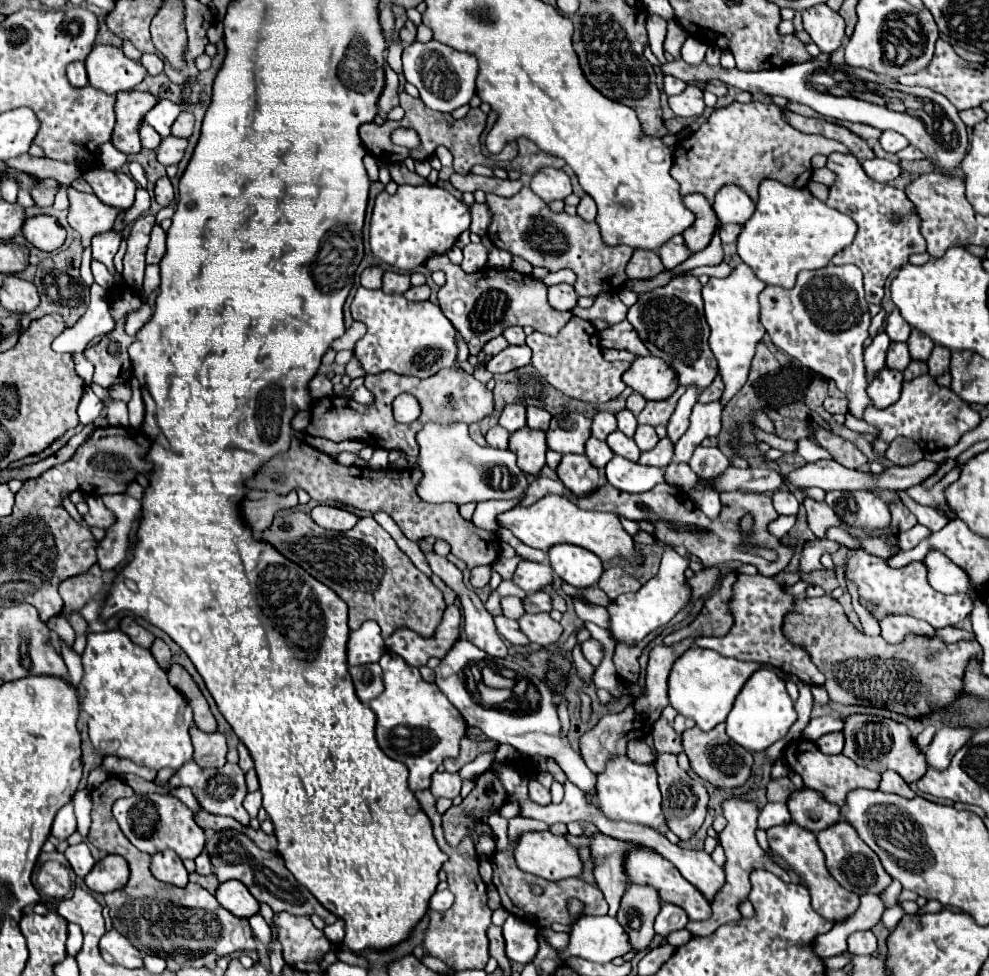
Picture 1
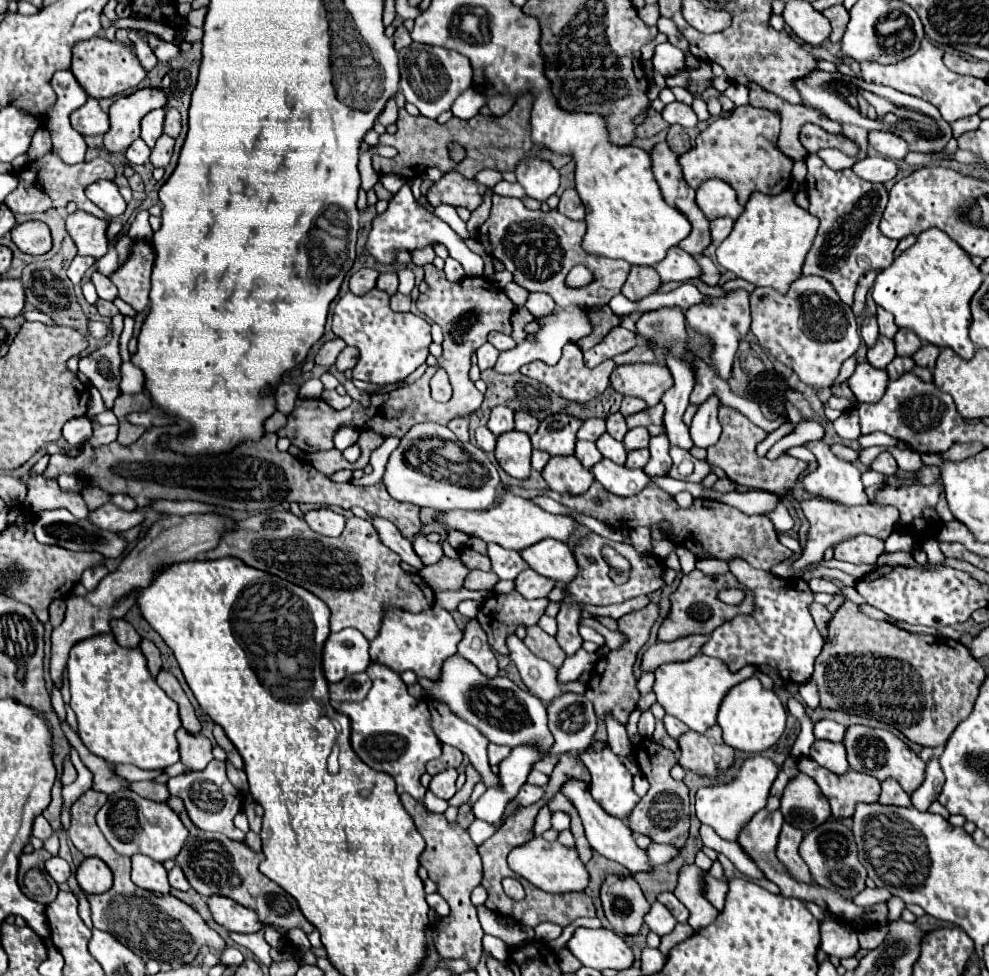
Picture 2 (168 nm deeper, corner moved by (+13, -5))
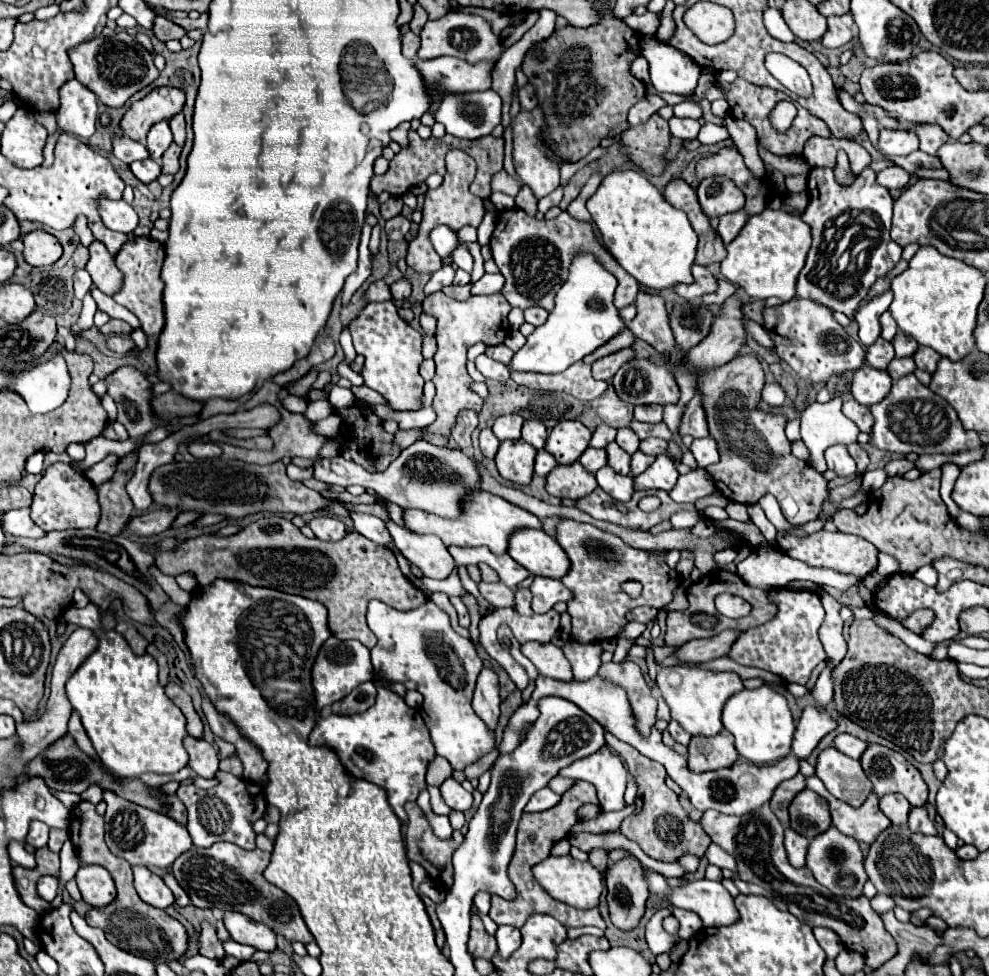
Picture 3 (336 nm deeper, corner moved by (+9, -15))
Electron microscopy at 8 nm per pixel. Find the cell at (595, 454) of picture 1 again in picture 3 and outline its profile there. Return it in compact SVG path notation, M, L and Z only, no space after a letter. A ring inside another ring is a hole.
M587 448L587 450L581 454L579 462L583 464L583 468L585 468L587 472L595 474L599 468L607 466L607 452L605 452L605 450L597 450L597 448Z

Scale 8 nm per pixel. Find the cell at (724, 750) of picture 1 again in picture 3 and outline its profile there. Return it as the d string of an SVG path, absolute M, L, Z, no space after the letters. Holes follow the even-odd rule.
M721 730L713 738L695 736L689 742L687 764L691 772L725 768L729 764L735 764L735 760L737 760L737 750L733 746L733 736L727 730Z

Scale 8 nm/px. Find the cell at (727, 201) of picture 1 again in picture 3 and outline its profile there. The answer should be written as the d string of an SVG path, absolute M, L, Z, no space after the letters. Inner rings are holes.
M705 178L697 188L701 210L709 220L739 212L745 206L743 192L725 178Z

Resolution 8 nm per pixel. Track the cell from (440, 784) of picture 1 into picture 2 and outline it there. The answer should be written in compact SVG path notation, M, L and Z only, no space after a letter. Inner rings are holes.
M447 768L447 770L439 772L437 776L433 776L429 790L431 790L435 796L443 798L443 800L451 800L451 798L455 796L455 792L457 792L455 780L457 780L457 770L455 770L455 768Z

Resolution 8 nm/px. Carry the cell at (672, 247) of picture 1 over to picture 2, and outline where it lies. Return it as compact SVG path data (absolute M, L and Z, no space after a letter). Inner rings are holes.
M677 246L673 250L669 250L667 258L663 262L659 262L655 266L655 270L661 276L661 282L671 282L671 280L685 282L685 280L701 276L701 268L699 268L697 260Z

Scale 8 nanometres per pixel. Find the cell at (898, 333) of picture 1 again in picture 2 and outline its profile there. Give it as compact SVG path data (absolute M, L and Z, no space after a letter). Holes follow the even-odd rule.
M877 308L877 320L879 320L879 332L883 336L887 336L887 338L893 338L895 332L899 330L897 324L893 322L893 316L887 310L883 310L883 308Z

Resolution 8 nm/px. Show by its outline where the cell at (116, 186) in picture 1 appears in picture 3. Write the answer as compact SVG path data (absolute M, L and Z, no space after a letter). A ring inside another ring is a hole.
M101 196L97 204L101 220L109 230L131 234L137 228L137 212L125 200L109 200L107 196Z

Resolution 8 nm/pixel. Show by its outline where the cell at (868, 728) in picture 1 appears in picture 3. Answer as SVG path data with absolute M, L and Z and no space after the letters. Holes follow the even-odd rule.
M869 744L859 762L879 798L899 792L911 806L923 806L927 802L927 784L921 772L899 752L881 744Z

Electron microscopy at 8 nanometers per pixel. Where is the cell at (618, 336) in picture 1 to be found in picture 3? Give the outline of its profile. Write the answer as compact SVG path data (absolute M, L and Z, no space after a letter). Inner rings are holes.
M629 346L629 348L623 348L621 352L613 352L601 360L597 360L593 364L593 378L597 380L611 380L615 376L615 372L625 364L629 362L631 358L635 358L635 350Z

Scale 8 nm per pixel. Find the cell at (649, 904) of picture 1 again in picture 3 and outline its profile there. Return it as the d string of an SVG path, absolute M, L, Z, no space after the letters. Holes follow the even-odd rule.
M623 858L607 870L607 906L611 922L619 930L633 930L641 922L647 896L647 884L637 858Z

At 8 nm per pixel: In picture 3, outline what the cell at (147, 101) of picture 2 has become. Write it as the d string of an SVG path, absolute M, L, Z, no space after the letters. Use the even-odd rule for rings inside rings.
M161 86L151 90L143 100L131 104L119 122L119 132L135 142L145 142L149 128L157 122L169 120L183 110L185 94L179 88Z

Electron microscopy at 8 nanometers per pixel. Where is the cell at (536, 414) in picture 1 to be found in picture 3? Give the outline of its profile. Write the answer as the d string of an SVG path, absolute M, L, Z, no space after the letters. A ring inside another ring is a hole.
M525 420L521 436L523 436L525 442L529 442L537 450L541 450L543 444L545 444L545 440L547 440L547 428L539 420Z

